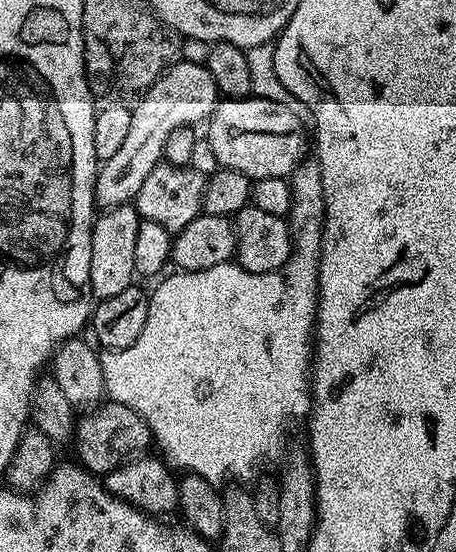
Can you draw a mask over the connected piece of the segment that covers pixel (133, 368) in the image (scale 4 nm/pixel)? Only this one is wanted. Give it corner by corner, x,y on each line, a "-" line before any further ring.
303,161
288,179
290,185
290,237
294,240
294,249
290,260
274,273
248,273
233,262
212,265
212,269
199,271
178,271
167,274
155,291
149,292
148,321
144,321
144,330
128,349
119,351
103,350
100,358
104,371
106,395
120,405
128,405
148,425
153,442
163,451
161,454
175,468
183,467
183,472
204,477
204,481
222,485
226,475
230,479
250,479
262,463
281,460
288,446
286,434
290,431
293,419
309,416
312,406
312,332
318,309
318,259
322,255
322,223
326,220
324,205
324,181
320,181
320,165
317,161

